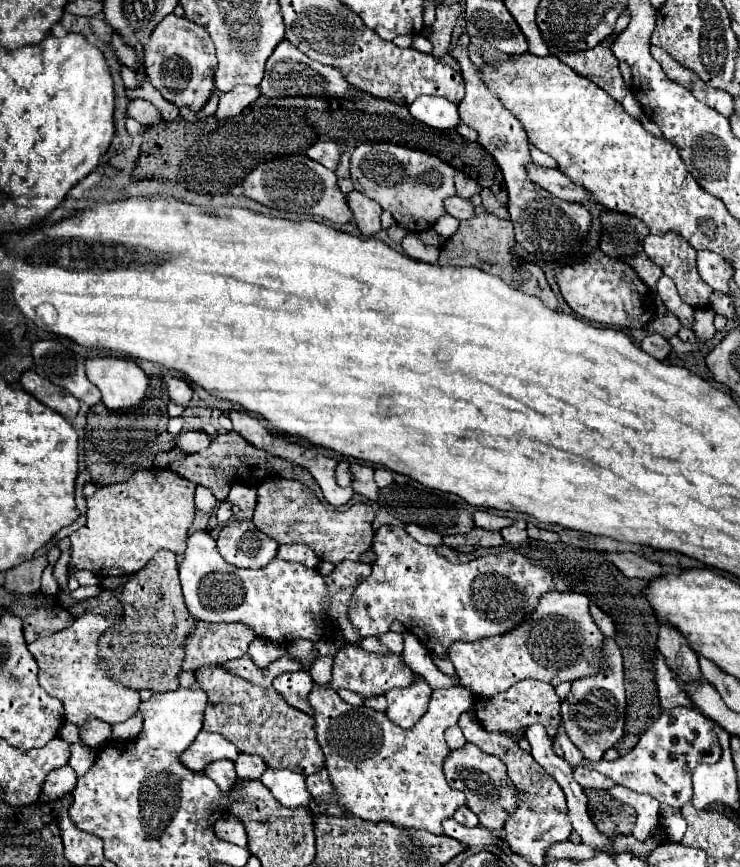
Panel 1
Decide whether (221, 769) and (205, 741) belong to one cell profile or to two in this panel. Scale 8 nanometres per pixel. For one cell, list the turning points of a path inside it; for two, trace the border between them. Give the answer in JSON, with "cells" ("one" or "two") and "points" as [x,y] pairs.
{"cells":"two","points":[[203,772],[210,764],[212,764],[212,762],[216,762],[216,760],[234,761]]}

